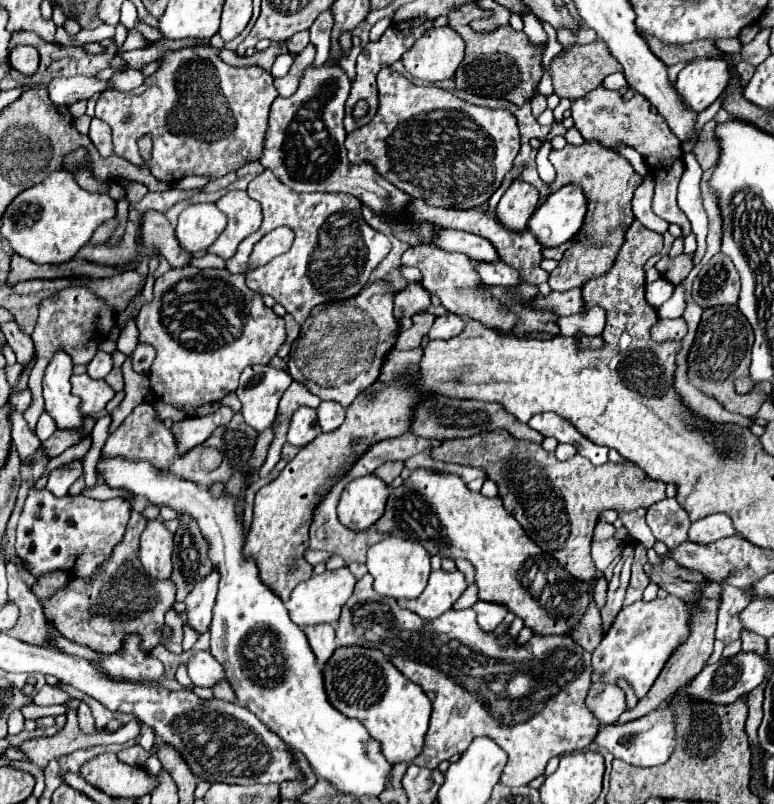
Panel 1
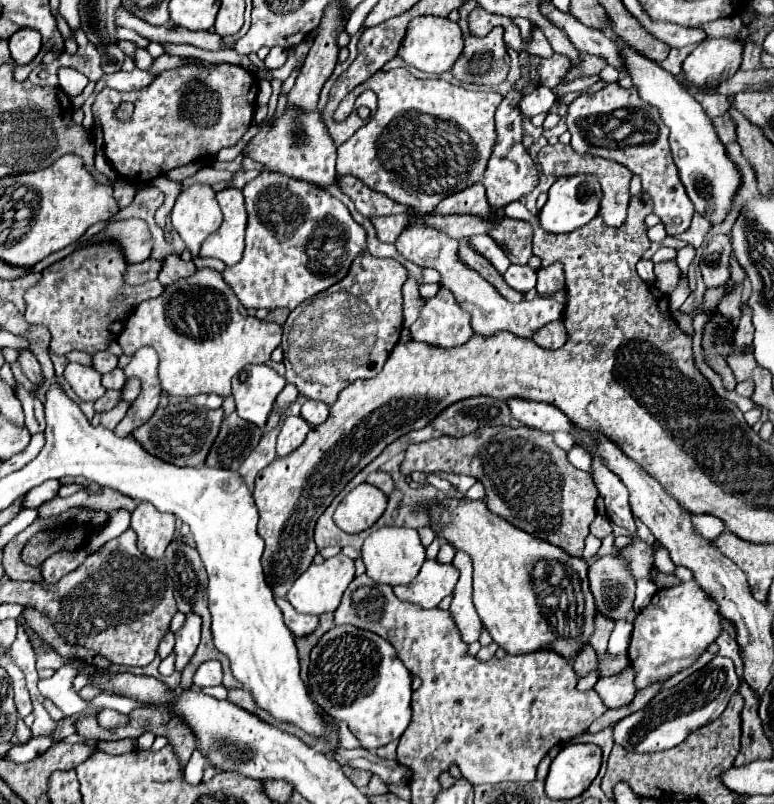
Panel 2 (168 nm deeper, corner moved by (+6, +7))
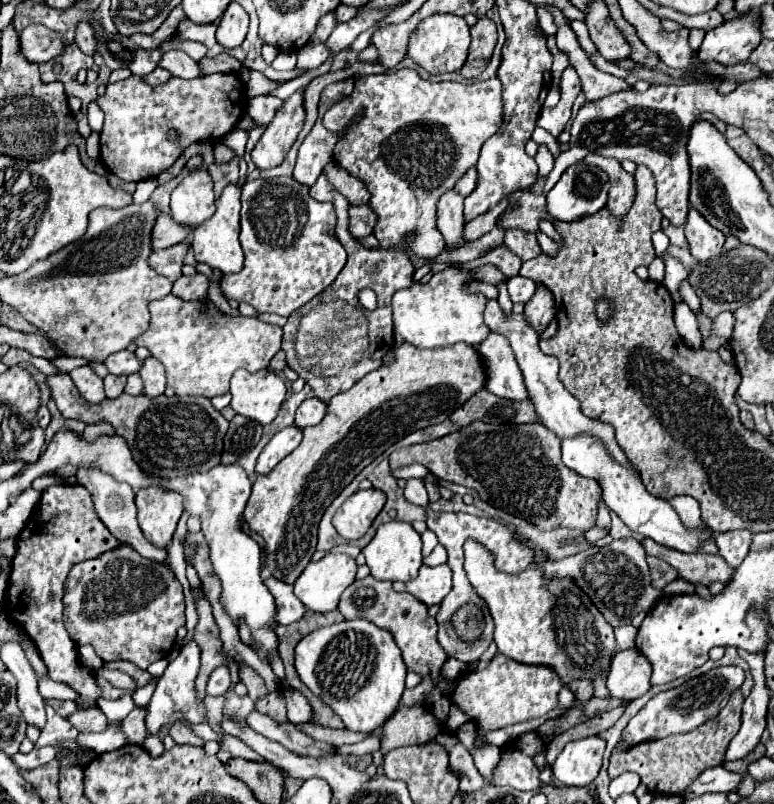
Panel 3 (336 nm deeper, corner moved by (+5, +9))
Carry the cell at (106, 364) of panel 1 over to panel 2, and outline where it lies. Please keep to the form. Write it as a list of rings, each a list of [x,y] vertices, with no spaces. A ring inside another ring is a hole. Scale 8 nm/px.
[[[101,350],[101,352],[95,352],[93,354],[93,368],[101,374],[107,374],[111,370],[117,368],[117,356],[113,356],[111,352],[107,350]]]

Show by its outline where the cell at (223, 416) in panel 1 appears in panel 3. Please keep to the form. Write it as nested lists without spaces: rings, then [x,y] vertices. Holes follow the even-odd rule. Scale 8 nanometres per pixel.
[[[68,374],[48,376],[48,386],[50,386],[52,398],[58,404],[58,410],[62,412],[64,418],[82,420],[86,424],[96,424],[96,422],[112,424],[112,428],[116,430],[116,436],[126,438],[128,448],[132,450],[132,456],[136,458],[136,464],[148,476],[180,478],[180,476],[188,476],[188,474],[196,474],[196,472],[206,472],[220,462],[220,456],[222,456],[222,450],[224,450],[224,436],[226,436],[226,430],[228,430],[228,420],[204,396],[172,396],[172,398],[168,398],[168,396],[162,394],[162,396],[156,396],[156,398],[148,398],[146,394],[130,396],[130,394],[124,392],[116,400],[106,398],[100,404],[88,404],[88,402],[84,402],[84,398],[80,398],[80,394],[78,394],[78,390],[76,390],[76,386],[70,380]]]

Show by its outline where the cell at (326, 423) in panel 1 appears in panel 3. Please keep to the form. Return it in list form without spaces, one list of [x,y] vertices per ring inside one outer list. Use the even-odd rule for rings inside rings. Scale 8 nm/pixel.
[[[308,398],[298,406],[296,416],[294,416],[294,426],[304,430],[308,426],[322,422],[324,416],[326,416],[326,402],[318,400],[318,398]]]

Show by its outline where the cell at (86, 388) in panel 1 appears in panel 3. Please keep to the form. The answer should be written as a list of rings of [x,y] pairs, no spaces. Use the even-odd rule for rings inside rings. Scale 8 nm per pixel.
[[[82,366],[70,372],[72,382],[76,384],[78,392],[92,404],[99,404],[106,398],[103,379],[96,376],[96,372],[90,366]]]

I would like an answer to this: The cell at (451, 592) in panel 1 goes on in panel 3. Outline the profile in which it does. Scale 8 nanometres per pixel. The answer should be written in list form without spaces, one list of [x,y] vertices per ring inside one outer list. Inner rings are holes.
[[[448,564],[440,566],[422,566],[418,576],[406,584],[406,592],[426,606],[440,604],[442,598],[452,590],[452,570]]]

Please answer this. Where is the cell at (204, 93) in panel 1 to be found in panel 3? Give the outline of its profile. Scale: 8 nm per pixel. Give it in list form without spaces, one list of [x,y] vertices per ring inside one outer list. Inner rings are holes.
[[[210,74],[194,80],[170,78],[166,84],[150,86],[140,76],[130,76],[128,80],[108,84],[106,94],[96,100],[100,110],[104,112],[104,126],[100,132],[100,160],[102,164],[126,182],[140,182],[146,178],[156,178],[164,170],[172,168],[172,164],[180,158],[180,154],[194,142],[208,140],[218,142],[226,136],[240,116],[248,108],[248,94],[246,86],[238,74]],[[174,130],[178,140],[170,140],[168,134]]]

